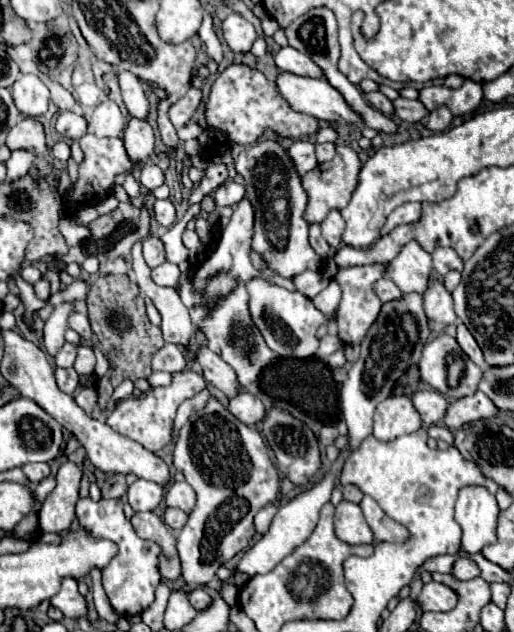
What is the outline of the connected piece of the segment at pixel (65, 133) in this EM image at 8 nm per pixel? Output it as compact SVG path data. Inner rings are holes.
M61 112L55 122L55 130L63 140L79 140L87 132L87 122L79 114Z

